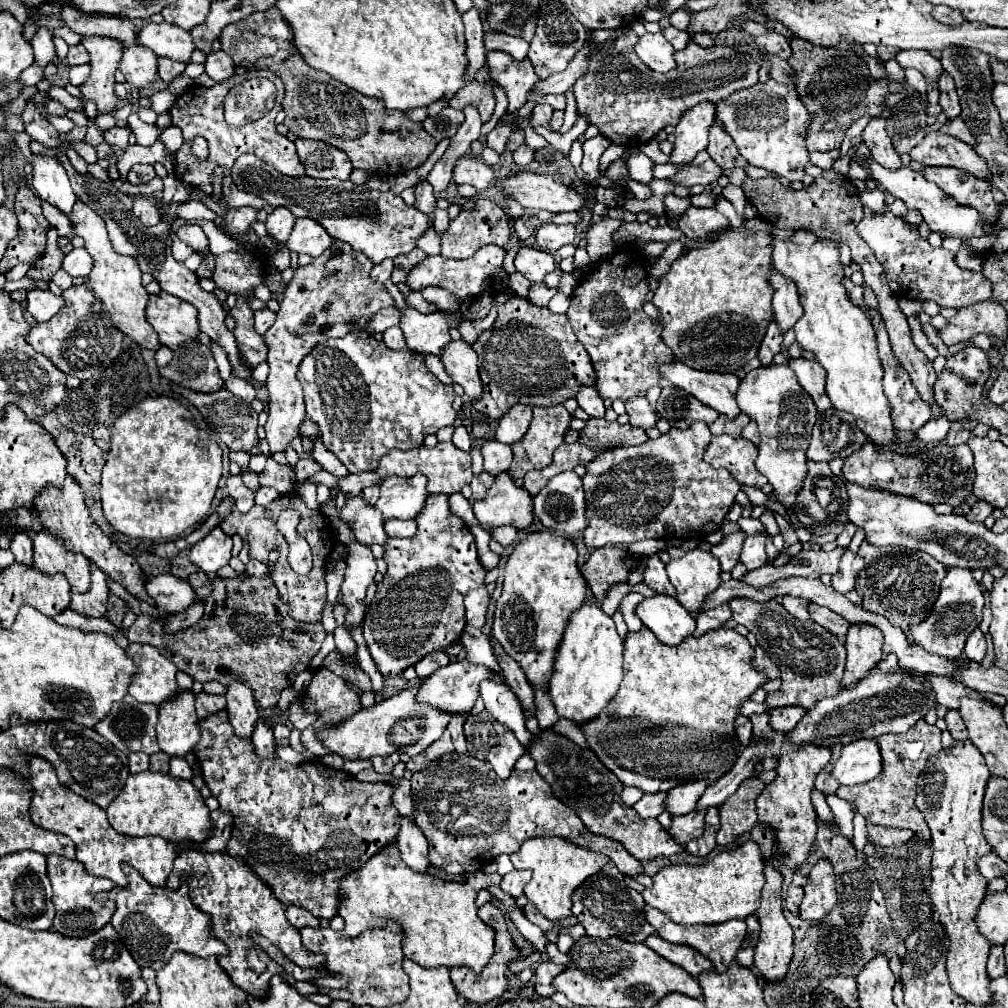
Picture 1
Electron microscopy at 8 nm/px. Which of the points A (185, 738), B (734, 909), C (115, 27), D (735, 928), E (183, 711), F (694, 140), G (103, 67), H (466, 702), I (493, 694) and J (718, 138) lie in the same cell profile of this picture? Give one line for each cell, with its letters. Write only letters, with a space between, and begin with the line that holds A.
A E
B
C
D
F
G
H
I
J

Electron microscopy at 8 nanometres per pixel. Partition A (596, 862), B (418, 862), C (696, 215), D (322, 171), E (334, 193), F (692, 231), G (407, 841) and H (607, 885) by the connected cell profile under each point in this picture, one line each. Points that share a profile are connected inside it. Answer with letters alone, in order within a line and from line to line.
A
B G
C F
D
E
H

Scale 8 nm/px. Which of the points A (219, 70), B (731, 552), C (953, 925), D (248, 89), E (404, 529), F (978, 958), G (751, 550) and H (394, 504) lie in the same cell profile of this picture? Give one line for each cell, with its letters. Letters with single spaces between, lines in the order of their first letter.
A
B
C F
D
E
G
H

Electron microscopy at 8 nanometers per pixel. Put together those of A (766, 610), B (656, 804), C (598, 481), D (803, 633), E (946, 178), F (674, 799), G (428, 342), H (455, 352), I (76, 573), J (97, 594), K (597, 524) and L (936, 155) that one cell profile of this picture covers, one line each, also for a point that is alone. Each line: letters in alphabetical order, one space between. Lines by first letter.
A D
B
C K
E
F
G
H
I
J
L

